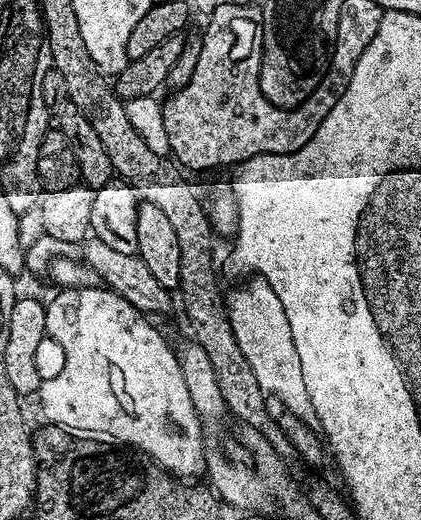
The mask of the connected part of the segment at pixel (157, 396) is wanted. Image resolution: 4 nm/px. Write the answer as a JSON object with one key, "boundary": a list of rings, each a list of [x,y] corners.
{"boundary":[[[64,288],[55,293],[46,304],[46,335],[62,347],[66,361],[55,376],[43,379],[36,393],[37,399],[42,399],[45,419],[78,434],[109,438],[146,452],[175,478],[194,478],[190,476],[201,473],[204,425],[192,406],[192,398],[188,398],[188,386],[184,386],[184,374],[172,344],[170,348],[169,342],[146,321],[149,319],[110,288]]]}

